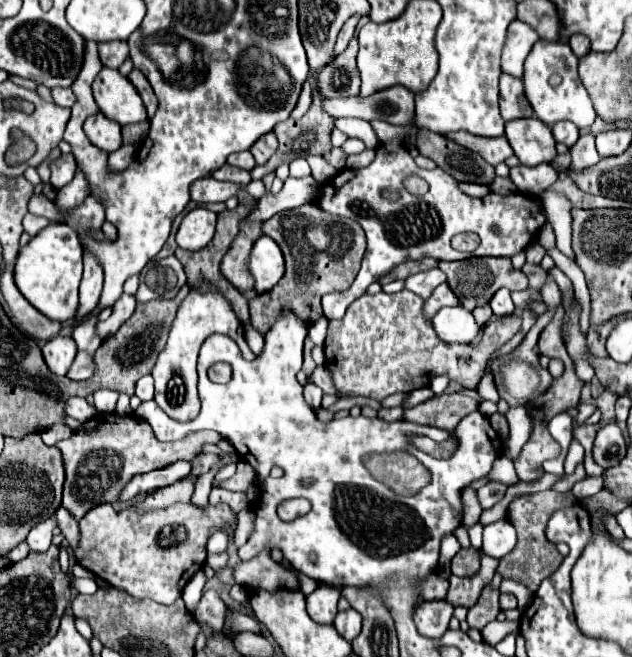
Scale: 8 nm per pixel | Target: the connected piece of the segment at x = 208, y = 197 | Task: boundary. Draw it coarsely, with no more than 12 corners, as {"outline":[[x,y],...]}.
{"outline":[[196,180],[190,194],[196,204],[226,202],[238,194],[230,182]]}

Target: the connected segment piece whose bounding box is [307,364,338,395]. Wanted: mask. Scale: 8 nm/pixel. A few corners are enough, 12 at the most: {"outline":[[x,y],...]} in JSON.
{"outline":[[318,365],[308,377],[324,394],[338,395],[326,365]]}

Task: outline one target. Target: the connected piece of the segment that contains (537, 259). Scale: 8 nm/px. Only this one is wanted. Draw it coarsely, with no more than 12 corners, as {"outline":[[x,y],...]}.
{"outline":[[539,244],[526,249],[526,261],[539,264],[545,249]]}

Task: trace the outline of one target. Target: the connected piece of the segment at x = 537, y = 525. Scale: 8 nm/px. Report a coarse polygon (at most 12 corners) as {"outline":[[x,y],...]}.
{"outline":[[556,490],[516,496],[508,520],[518,544],[500,560],[502,578],[536,592],[562,562],[544,534],[556,510],[578,500]]}

